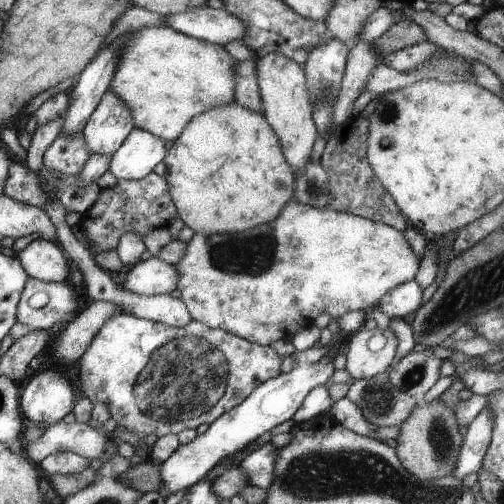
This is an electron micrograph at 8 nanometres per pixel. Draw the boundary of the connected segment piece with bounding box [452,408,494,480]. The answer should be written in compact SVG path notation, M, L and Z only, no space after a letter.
M484 408L463 431L464 444L460 446L460 454L456 458L458 464L452 475L462 480L464 476L478 472L492 438L492 426L494 416Z

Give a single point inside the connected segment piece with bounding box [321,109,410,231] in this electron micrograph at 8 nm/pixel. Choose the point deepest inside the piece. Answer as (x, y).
(356, 189)

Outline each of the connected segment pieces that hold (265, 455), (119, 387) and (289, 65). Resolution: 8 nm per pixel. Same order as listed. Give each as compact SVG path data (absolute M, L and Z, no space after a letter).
M271 441L262 444L260 448L256 448L250 452L242 462L240 462L240 470L244 470L248 474L248 482L250 485L266 490L270 488L270 484L274 481L274 464L276 464L276 447Z
M118 312L102 324L78 360L78 379L84 396L92 404L105 404L116 425L124 426L126 431L140 438L149 434L163 437L170 433L177 435L184 429L197 429L205 422L212 424L218 417L246 401L258 386L278 376L282 358L270 345L250 342L194 319L178 328Z
M268 52L256 59L256 76L258 76L258 88L263 102L264 118L271 123L279 136L287 162L291 164L295 174L302 174L310 162L312 146L319 133L314 124L315 120L312 120L312 104L308 108L310 88L306 88L307 73L302 65L286 58L284 54Z

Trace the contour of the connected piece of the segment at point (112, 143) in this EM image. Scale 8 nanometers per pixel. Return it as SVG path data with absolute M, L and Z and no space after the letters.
M112 90L104 93L95 112L83 129L84 140L92 155L113 155L134 132L132 110Z

